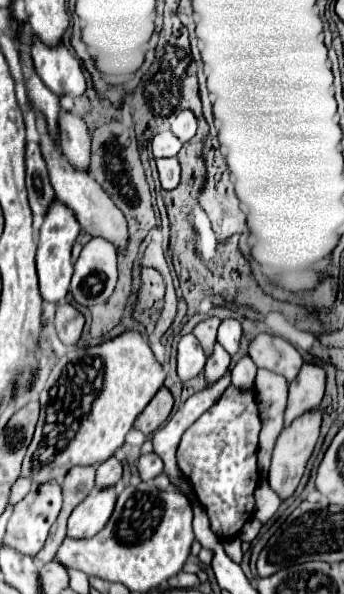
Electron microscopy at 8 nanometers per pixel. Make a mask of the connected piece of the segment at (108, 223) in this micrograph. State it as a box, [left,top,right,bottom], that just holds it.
[37,119,129,255]

